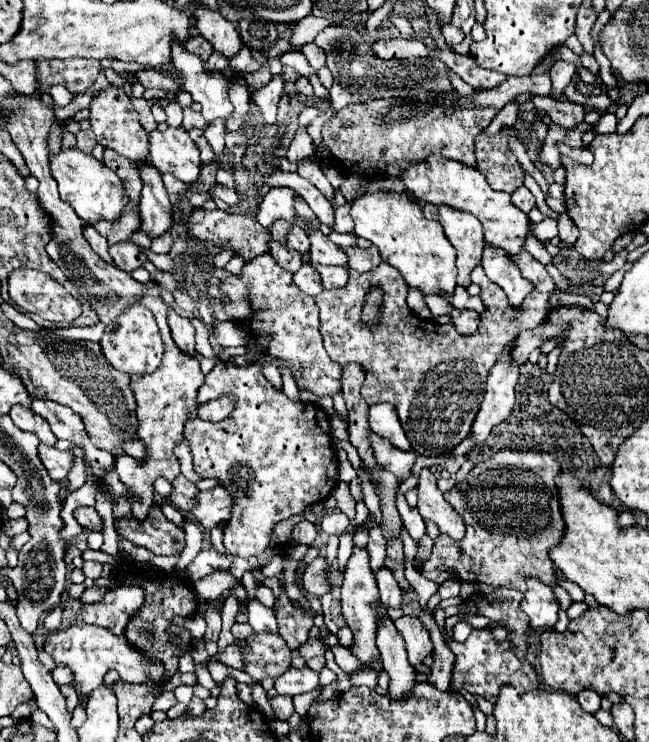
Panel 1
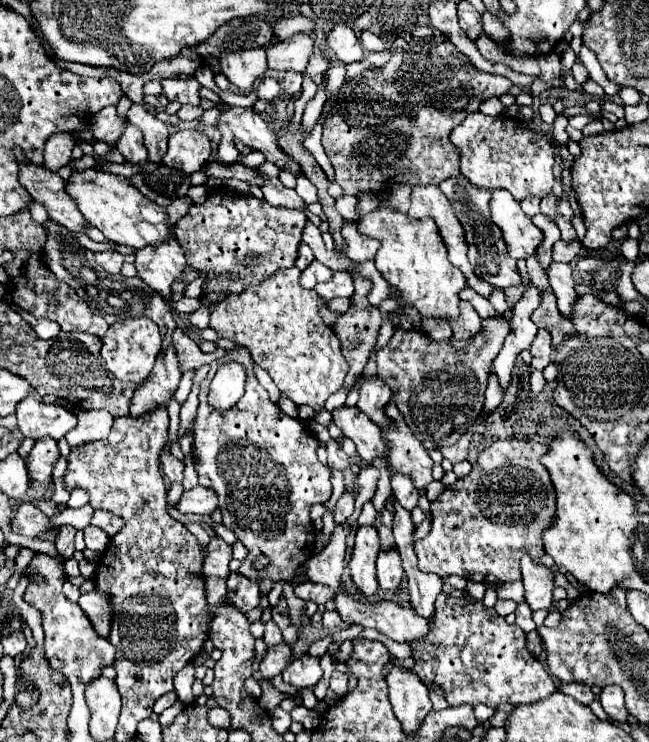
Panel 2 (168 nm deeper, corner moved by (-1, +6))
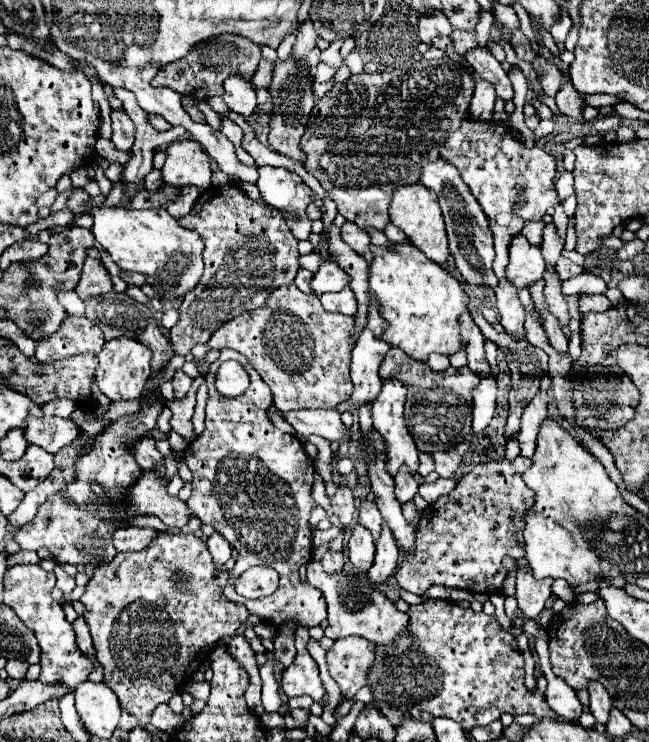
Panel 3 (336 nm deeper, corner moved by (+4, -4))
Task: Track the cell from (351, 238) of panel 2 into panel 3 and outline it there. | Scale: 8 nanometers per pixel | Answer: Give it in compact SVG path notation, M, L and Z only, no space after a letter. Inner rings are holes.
M345 222L343 226L341 226L341 238L343 238L343 242L347 242L359 256L363 256L367 262L371 262L373 260L373 252L371 252L371 238L369 238L369 234L363 230L363 228L359 228L357 224L353 224L353 222Z

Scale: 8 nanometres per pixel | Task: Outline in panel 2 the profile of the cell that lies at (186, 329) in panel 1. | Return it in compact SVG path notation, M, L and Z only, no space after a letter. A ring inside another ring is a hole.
M180 328L174 330L172 342L174 342L174 346L176 346L176 354L178 354L182 372L184 372L184 370L190 370L190 368L196 368L196 370L198 370L200 366L204 366L204 364L208 364L208 362L214 360L214 358L212 358L214 354L204 354L204 352L198 348L196 340L192 340L192 338L190 338L186 332L182 332Z

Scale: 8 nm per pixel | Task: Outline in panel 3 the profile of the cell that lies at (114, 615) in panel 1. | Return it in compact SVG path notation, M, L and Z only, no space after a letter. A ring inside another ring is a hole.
M77 618L75 620L75 636L77 636L77 646L79 650L83 652L83 656L87 658L95 658L95 648L93 648L93 642L91 642L91 634L89 634L89 628L87 628L87 622L83 618Z

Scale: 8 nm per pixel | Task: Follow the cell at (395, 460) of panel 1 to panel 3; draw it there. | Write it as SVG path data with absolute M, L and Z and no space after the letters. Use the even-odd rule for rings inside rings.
M291 410L283 412L283 418L295 428L297 436L323 436L329 442L347 442L345 426L337 410Z

